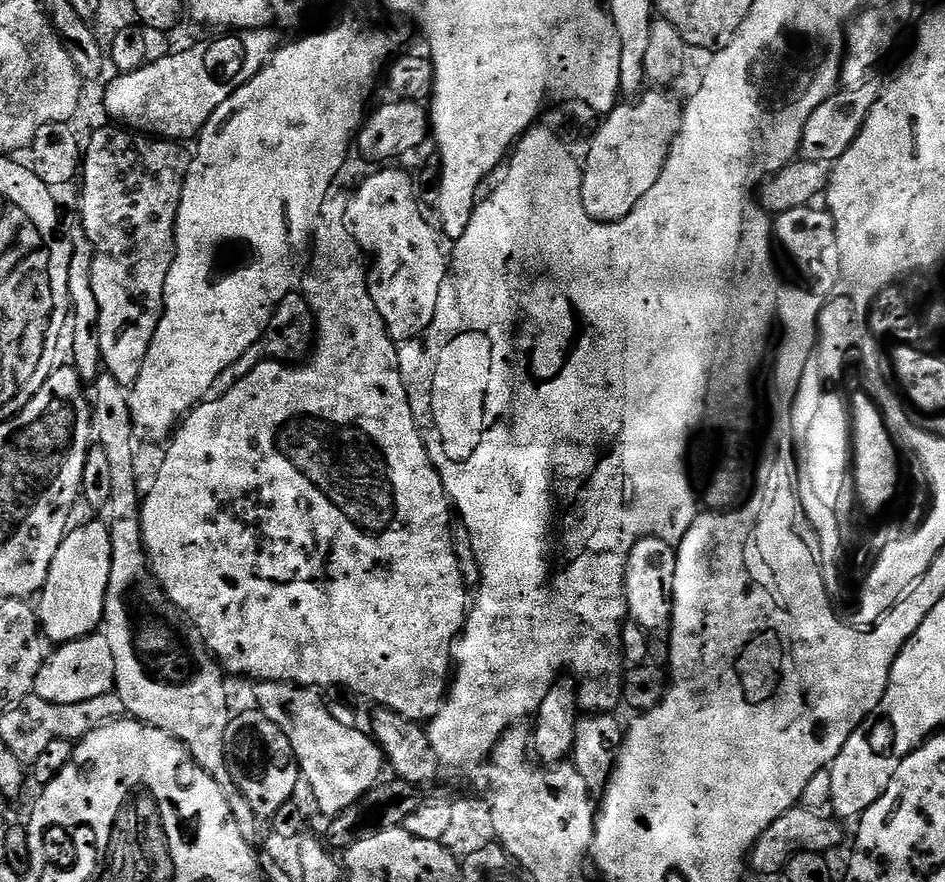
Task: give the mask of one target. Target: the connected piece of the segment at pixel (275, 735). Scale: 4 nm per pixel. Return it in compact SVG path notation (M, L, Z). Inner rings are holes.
M251 711L240 712L237 716L235 713L229 719L224 735L226 766L230 770L230 778L234 778L256 817L271 818L296 796L296 787L301 787L300 763L290 746L290 738L286 738L286 734L282 734L282 730L274 726L266 714Z

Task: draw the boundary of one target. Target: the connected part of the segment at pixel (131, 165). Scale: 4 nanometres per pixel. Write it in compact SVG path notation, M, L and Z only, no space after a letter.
M111 126L112 128L100 128L92 136L92 141L87 141L86 151L82 156L82 180L84 176L84 193L80 196L80 218L79 223L83 225L86 235L93 244L93 270L92 286L94 297L98 302L100 311L100 336L101 336L101 358L107 375L126 389L131 389L136 383L138 374L142 370L142 362L146 362L146 354L150 350L150 342L160 325L160 317L164 315L164 287L166 286L166 274L170 274L172 258L176 255L176 215L180 209L182 198L182 186L186 182L188 173L188 162L190 152L183 143L153 138L148 134L141 134L135 130L129 130L123 126Z

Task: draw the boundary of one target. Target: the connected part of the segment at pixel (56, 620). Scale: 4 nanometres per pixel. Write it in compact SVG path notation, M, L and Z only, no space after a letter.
M92 520L69 531L62 546L58 546L58 554L54 554L50 574L39 593L40 627L53 645L69 644L83 636L91 636L101 627L112 565L112 533L109 525L101 520Z

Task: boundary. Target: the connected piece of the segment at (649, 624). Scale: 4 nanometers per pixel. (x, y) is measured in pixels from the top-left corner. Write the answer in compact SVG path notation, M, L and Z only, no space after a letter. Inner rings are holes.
M653 536L639 540L630 550L624 567L624 597L628 607L627 619L644 628L648 634L660 632L672 623L674 570L676 548Z

